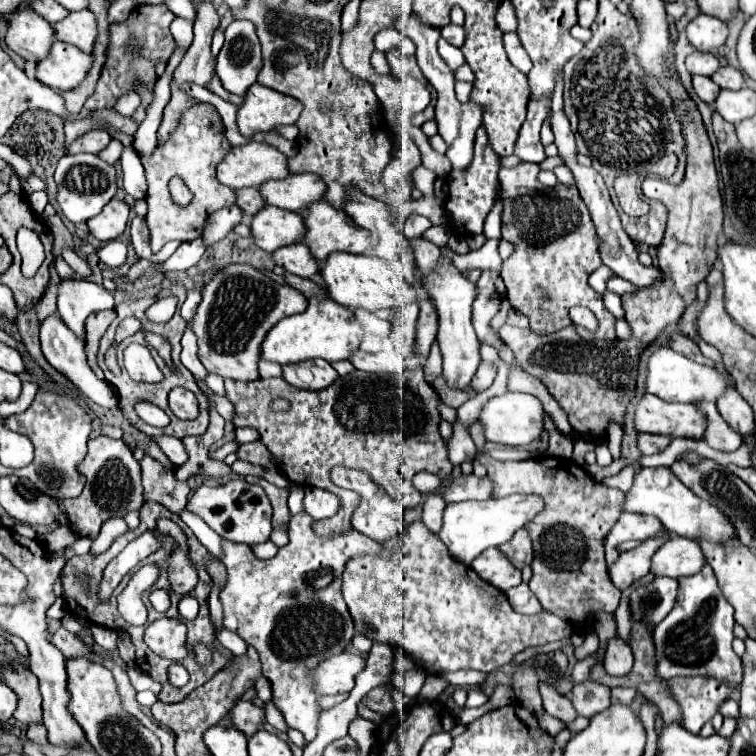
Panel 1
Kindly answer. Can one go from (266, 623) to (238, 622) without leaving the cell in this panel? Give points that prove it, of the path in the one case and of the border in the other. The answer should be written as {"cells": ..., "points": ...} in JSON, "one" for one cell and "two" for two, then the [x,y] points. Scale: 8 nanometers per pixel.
{"cells":"one","points":[[243,626]]}

